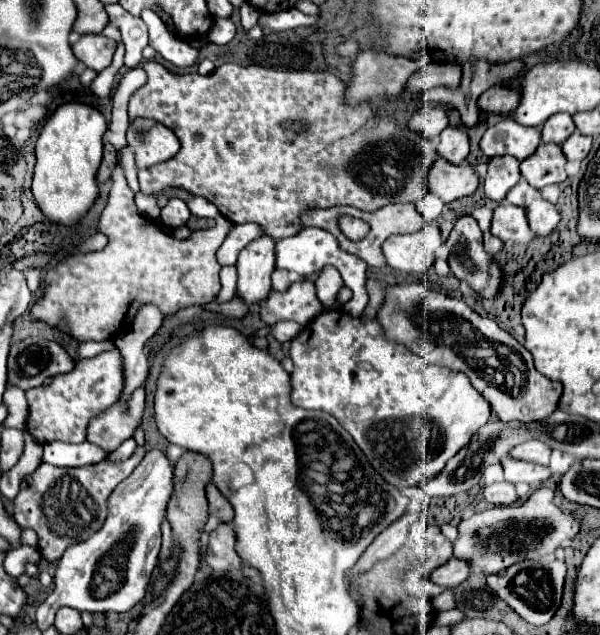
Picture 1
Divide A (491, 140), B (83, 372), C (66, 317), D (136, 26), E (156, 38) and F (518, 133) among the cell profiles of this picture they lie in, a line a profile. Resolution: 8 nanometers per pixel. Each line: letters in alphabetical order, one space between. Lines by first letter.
A F
B
C
D
E

